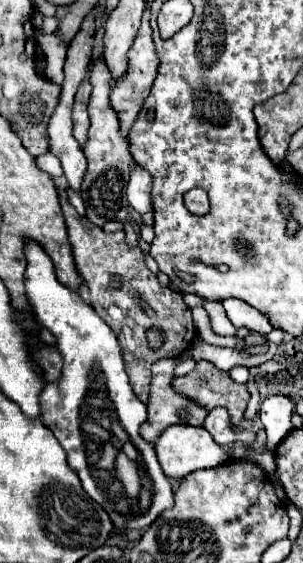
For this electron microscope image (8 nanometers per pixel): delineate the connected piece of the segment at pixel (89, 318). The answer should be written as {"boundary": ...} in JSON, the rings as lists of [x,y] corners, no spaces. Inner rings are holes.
{"boundary":[[[26,239],[26,243],[24,243],[24,255],[26,255],[26,263],[28,263],[28,265],[26,265],[26,273],[24,273],[24,285],[26,285],[26,297],[28,297],[32,315],[34,315],[34,319],[36,319],[42,327],[50,329],[50,333],[56,337],[56,349],[60,351],[60,355],[62,355],[62,359],[64,359],[62,379],[60,379],[58,383],[54,383],[54,385],[50,383],[50,385],[46,387],[46,391],[44,391],[44,397],[40,399],[40,401],[42,401],[42,421],[44,421],[46,427],[52,429],[52,433],[56,435],[56,439],[58,439],[60,445],[64,447],[64,451],[66,451],[66,455],[68,455],[68,465],[70,465],[70,469],[74,469],[74,471],[78,473],[84,491],[86,491],[96,503],[100,503],[100,505],[104,507],[104,511],[108,511],[108,515],[110,515],[110,519],[114,521],[114,525],[116,525],[118,529],[142,529],[142,527],[148,527],[150,523],[154,523],[154,519],[156,519],[162,511],[166,511],[168,507],[172,507],[172,503],[174,503],[174,495],[172,495],[172,485],[170,485],[168,477],[164,475],[164,471],[162,471],[162,467],[160,467],[160,463],[158,463],[158,459],[156,459],[156,455],[154,455],[154,447],[152,447],[152,443],[146,443],[146,441],[140,437],[140,433],[138,433],[138,427],[144,423],[144,419],[146,419],[148,415],[146,415],[146,405],[144,405],[140,399],[136,399],[136,395],[134,395],[134,391],[132,391],[132,387],[130,387],[130,383],[128,383],[128,375],[126,375],[126,371],[124,371],[124,361],[122,361],[122,347],[120,347],[116,335],[112,333],[112,329],[110,329],[110,327],[104,323],[104,319],[102,319],[102,317],[100,317],[100,315],[98,315],[98,313],[96,313],[96,311],[94,311],[82,297],[80,297],[80,293],[74,291],[74,289],[70,289],[70,287],[66,287],[66,285],[62,285],[62,283],[56,279],[52,259],[50,259],[50,255],[44,251],[44,247],[40,247],[38,241],[32,243],[32,239]],[[128,441],[132,443],[132,447],[134,447],[136,453],[138,453],[138,463],[136,463],[136,465],[138,465],[138,475],[140,475],[140,479],[144,477],[144,481],[140,481],[140,491],[138,491],[136,495],[128,495],[128,497],[124,497],[126,487],[124,487],[122,481],[118,481],[118,477],[112,473],[112,469],[114,469],[114,461],[116,461],[118,451],[120,451],[122,445],[128,443]]]}

